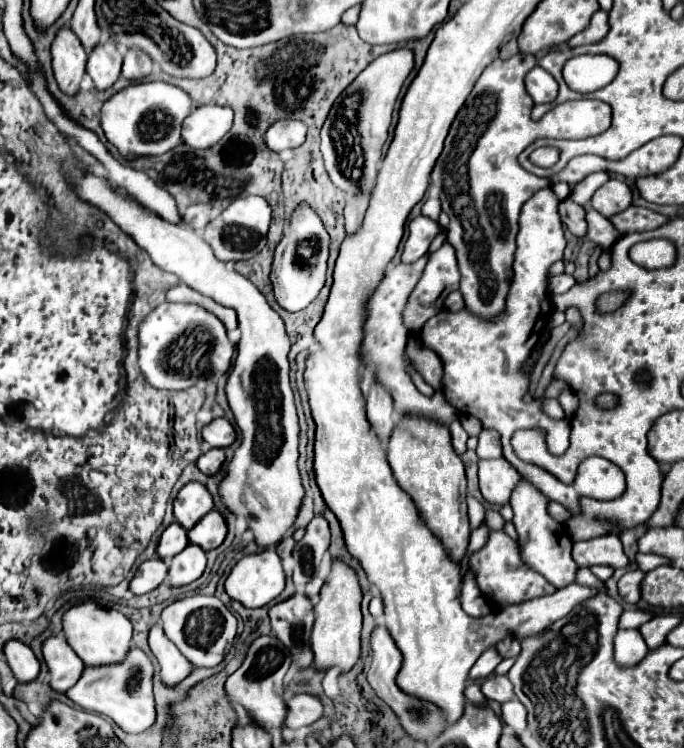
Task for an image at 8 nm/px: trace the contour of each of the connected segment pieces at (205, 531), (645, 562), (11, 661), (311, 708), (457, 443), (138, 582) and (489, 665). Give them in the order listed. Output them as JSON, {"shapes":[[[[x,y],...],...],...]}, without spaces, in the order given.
{"shapes":[[[[212,509],[210,513],[206,513],[190,531],[188,531],[188,539],[194,545],[200,545],[204,551],[216,549],[224,537],[226,537],[226,519],[222,517],[222,513],[218,513],[216,509]]],[[[638,553],[638,555],[636,555],[636,563],[638,563],[638,569],[648,571],[650,567],[668,565],[668,559],[664,559],[662,555],[654,555],[654,553]]],[[[18,639],[6,641],[4,655],[8,659],[8,665],[10,665],[14,677],[20,683],[30,683],[30,681],[36,679],[36,675],[40,671],[40,663],[26,643],[22,643]]],[[[294,695],[288,703],[288,717],[284,727],[286,729],[298,729],[316,723],[324,715],[324,707],[318,697],[314,695]]],[[[456,419],[456,421],[452,421],[452,423],[450,423],[450,433],[452,433],[452,445],[454,445],[456,453],[458,453],[458,455],[462,455],[462,453],[466,451],[468,433],[464,431],[464,427],[462,427],[460,419]]],[[[158,557],[148,559],[138,567],[134,579],[130,581],[130,591],[134,595],[148,593],[166,579],[166,573],[168,573],[168,565],[164,559],[158,559]]],[[[495,646],[486,649],[480,659],[474,663],[474,667],[470,669],[470,679],[486,679],[488,675],[494,673],[496,665],[502,661],[502,657],[498,655]]]]}

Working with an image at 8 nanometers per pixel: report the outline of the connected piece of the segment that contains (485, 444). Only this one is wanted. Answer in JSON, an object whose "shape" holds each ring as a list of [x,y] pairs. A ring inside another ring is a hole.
{"shape":[[[482,429],[480,437],[478,437],[478,457],[480,459],[498,459],[502,457],[502,445],[500,445],[500,437],[498,431],[494,429]]]}

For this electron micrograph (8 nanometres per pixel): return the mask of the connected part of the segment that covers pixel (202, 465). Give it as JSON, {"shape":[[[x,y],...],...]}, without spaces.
{"shape":[[[210,449],[208,453],[204,453],[200,459],[198,459],[198,469],[206,475],[216,475],[224,463],[226,455],[224,455],[224,449]]]}

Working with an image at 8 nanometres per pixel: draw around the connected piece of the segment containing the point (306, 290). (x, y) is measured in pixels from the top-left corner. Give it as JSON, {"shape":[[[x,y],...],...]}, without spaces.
{"shape":[[[300,205],[294,211],[294,217],[288,223],[282,241],[278,243],[272,261],[270,281],[274,287],[274,297],[282,309],[298,313],[318,297],[326,279],[326,259],[328,259],[328,233],[320,217],[308,205]]]}

